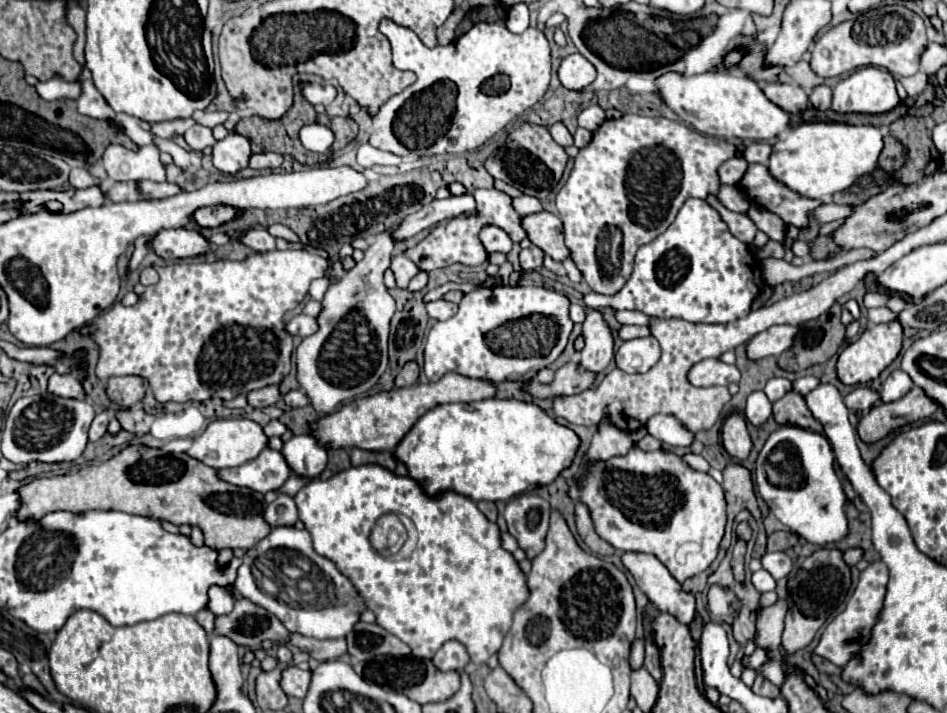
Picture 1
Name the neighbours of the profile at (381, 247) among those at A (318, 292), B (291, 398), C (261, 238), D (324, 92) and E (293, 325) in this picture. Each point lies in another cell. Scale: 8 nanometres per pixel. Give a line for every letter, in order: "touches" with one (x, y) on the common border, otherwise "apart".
A: touches (325, 291)
B: touches (305, 394)
C: apart
D: apart
E: touches (315, 331)

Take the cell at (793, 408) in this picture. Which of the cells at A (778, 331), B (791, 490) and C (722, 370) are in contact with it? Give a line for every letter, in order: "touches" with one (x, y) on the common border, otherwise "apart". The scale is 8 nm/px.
A: apart
B: touches (800, 426)
C: apart

